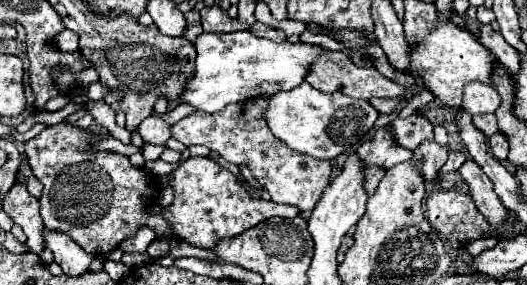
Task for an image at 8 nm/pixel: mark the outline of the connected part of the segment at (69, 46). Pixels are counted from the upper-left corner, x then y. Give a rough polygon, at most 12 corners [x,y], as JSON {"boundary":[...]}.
{"boundary":[[73,30],[57,34],[59,50],[75,52],[79,50],[79,38]]}

